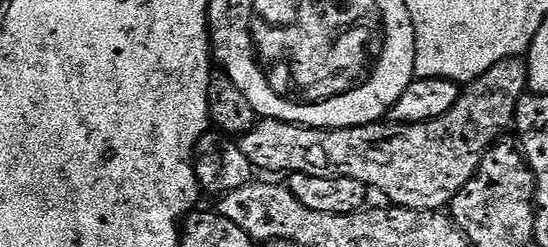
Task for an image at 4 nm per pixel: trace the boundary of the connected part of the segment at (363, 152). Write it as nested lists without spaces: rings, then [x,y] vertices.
[[[521,57],[509,58],[508,60],[500,60],[500,64],[492,64],[492,68],[488,68],[488,72],[484,72],[475,82],[465,83],[462,94],[458,97],[458,102],[448,112],[444,112],[444,116],[440,116],[436,120],[428,120],[420,124],[403,124],[383,120],[381,122],[374,122],[371,126],[353,126],[343,130],[313,130],[310,126],[299,126],[296,122],[281,122],[275,118],[264,118],[255,122],[254,127],[248,133],[241,135],[240,145],[244,156],[248,156],[250,163],[259,171],[271,170],[272,173],[283,174],[283,176],[307,174],[308,176],[324,176],[325,178],[351,178],[352,180],[360,180],[371,191],[379,190],[380,193],[387,194],[391,198],[389,201],[395,207],[441,211],[443,208],[449,207],[453,203],[455,196],[464,188],[464,184],[468,184],[468,180],[472,180],[472,176],[478,170],[478,165],[482,163],[482,155],[505,135],[502,133],[509,126],[511,129],[515,125],[518,102],[522,99],[522,95],[527,93],[527,90],[525,61]]]

